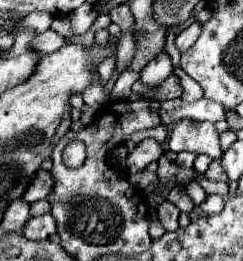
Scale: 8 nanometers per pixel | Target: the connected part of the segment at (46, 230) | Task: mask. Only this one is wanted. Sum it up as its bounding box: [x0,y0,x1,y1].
[22,213,58,241]

